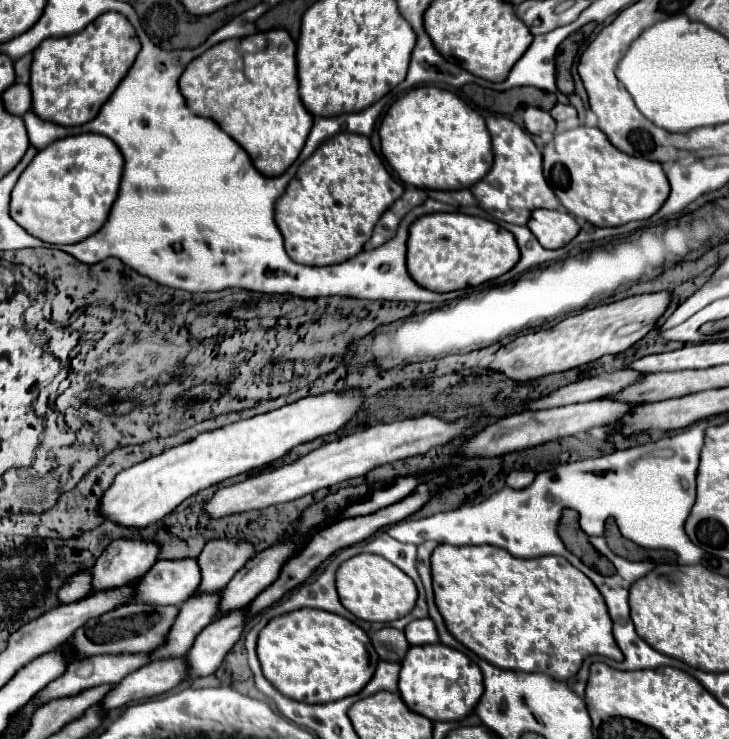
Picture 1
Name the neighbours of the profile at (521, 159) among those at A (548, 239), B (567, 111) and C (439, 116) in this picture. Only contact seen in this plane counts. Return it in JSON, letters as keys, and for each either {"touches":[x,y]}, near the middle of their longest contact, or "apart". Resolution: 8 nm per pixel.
{"A":{"touches":[541,208]},"B":"apart","C":{"touches":[492,153]}}

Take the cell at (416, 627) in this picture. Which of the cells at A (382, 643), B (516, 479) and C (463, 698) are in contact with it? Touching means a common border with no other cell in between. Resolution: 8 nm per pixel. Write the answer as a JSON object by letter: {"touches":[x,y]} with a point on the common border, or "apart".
{"A":{"touches":[406,638]},"B":"apart","C":{"touches":[424,644]}}

